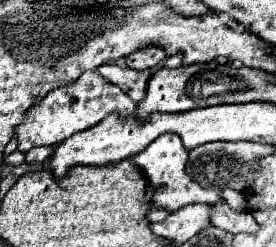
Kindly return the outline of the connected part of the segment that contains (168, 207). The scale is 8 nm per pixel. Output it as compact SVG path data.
M173 133L159 135L159 139L153 141L149 147L145 147L145 151L133 155L133 161L143 169L143 173L147 175L147 181L155 189L155 195L151 199L151 207L155 207L155 209L165 209L165 211L173 213L189 203L209 203L211 205L221 199L219 191L203 189L193 179L189 179L189 175L185 173L187 149L183 147L179 135L173 135Z

